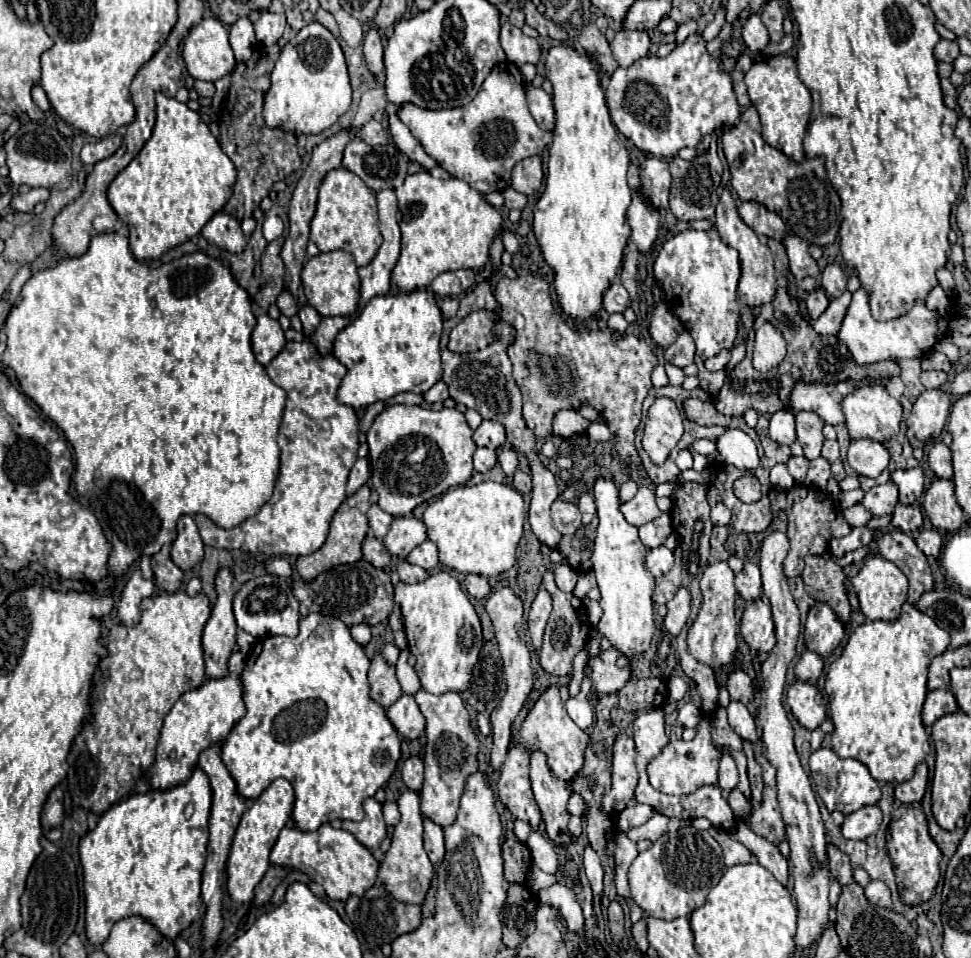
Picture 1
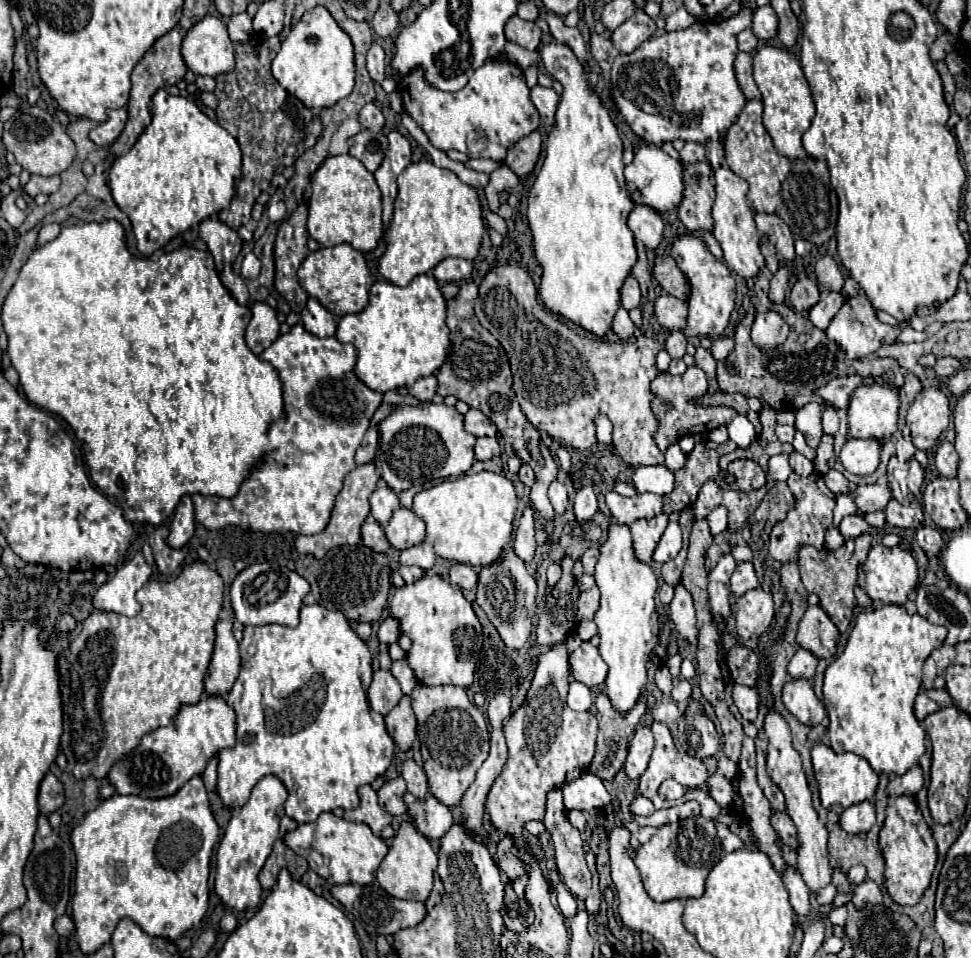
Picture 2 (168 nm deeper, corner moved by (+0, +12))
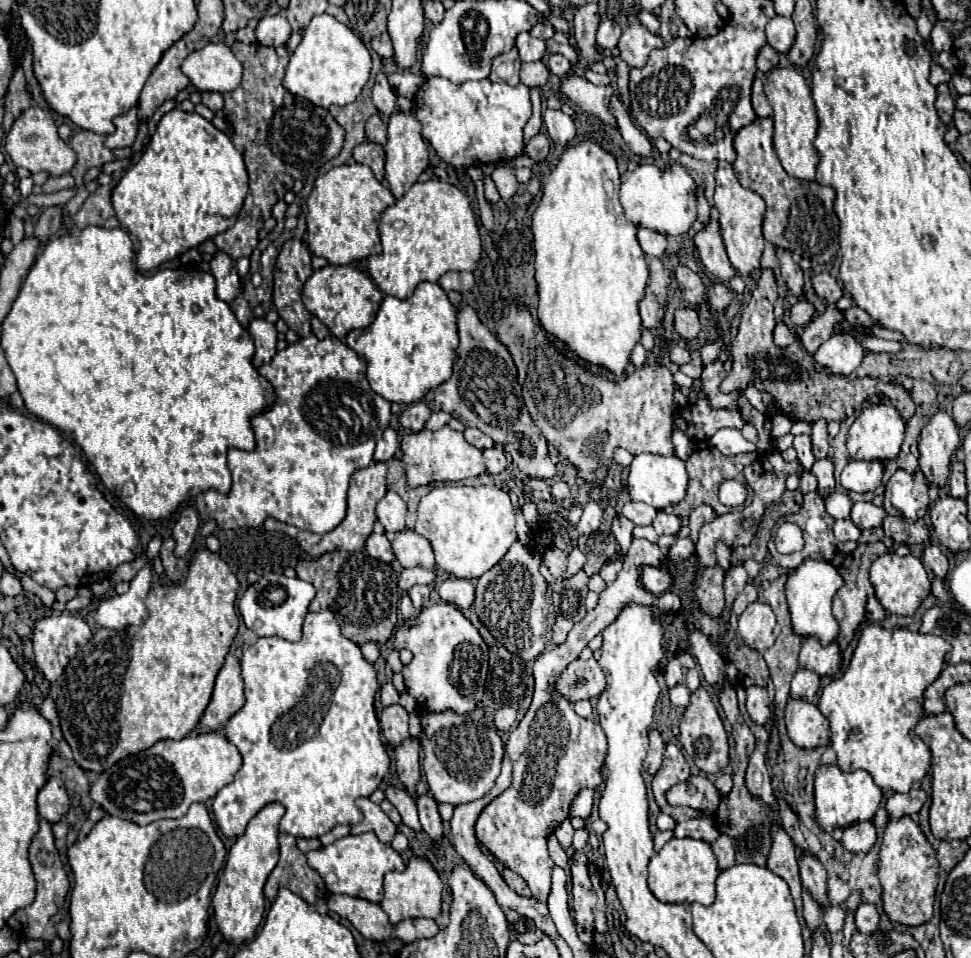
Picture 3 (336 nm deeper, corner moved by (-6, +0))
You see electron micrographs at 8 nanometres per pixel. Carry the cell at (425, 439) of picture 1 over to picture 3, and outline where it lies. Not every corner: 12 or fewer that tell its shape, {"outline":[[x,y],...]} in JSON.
{"outline":[[449,425],[401,437],[409,487],[485,473]]}

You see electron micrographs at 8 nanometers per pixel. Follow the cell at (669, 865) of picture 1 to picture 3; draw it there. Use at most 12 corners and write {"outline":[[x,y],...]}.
{"outline":[[673,837],[649,861],[661,903],[715,899],[707,841]]}

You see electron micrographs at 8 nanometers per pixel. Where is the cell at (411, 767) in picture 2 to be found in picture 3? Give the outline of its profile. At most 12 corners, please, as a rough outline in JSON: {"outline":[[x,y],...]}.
{"outline":[[427,793],[417,797],[419,821],[433,839],[443,837],[437,801]]}

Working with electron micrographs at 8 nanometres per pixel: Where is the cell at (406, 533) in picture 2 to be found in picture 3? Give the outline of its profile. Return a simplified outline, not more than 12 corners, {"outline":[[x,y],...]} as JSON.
{"outline":[[399,531],[393,553],[403,567],[435,569],[431,543]]}

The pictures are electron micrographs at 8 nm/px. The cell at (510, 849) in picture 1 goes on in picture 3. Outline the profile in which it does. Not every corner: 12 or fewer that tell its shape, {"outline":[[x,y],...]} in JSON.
{"outline":[[511,869],[503,871],[503,879],[519,895],[531,895],[527,883]]}

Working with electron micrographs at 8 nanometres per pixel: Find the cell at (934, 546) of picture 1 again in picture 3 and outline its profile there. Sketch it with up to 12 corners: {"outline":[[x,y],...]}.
{"outline":[[937,545],[923,551],[923,563],[935,577],[947,575],[947,557]]}

